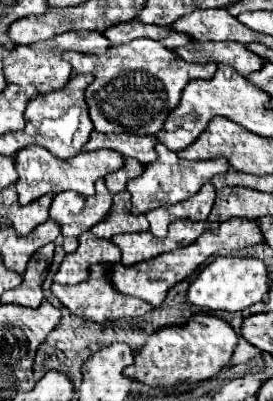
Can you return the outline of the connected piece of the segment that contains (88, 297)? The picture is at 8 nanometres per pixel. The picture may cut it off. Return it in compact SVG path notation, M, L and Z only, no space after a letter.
M95 265L93 269L89 269L89 277L77 285L59 285L59 283L53 283L51 285L51 293L77 317L81 319L87 319L87 321L97 321L97 323L103 323L103 321L117 321L117 319L123 319L123 317L139 317L139 315L145 315L147 311L153 309L153 305L141 301L141 299L135 299L135 297L127 297L127 295L121 295L117 293L109 279L107 279L107 273L105 273L105 267L107 265Z

